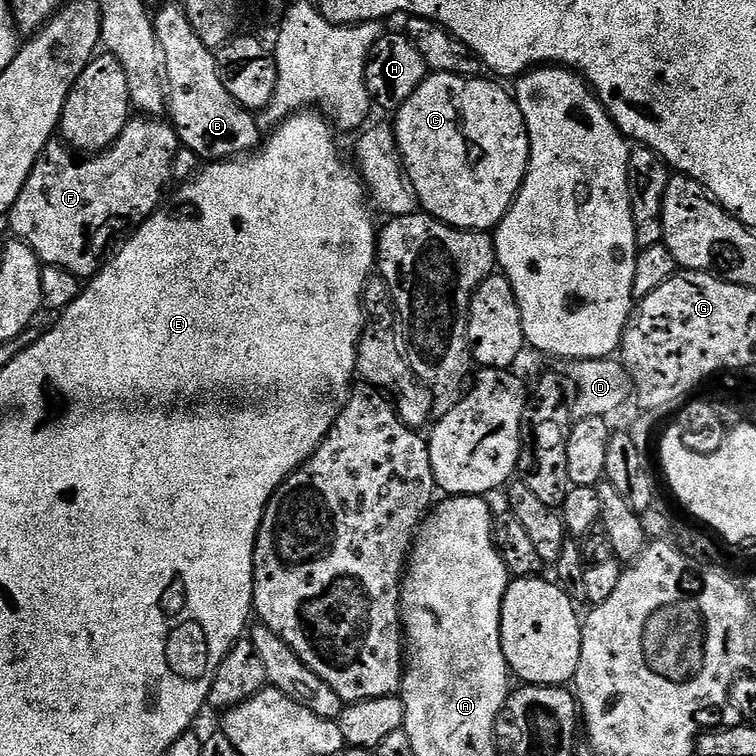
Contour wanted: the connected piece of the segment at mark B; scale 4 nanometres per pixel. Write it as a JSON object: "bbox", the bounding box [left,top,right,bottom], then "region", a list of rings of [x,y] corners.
{"bbox":[153,2,262,162],"region":[[[172,2],[157,13],[155,11],[153,24],[162,54],[166,54],[166,116],[176,129],[181,145],[204,162],[240,158],[261,147],[262,129],[257,117],[239,104],[234,94],[226,90],[226,86],[222,86],[222,78],[218,78],[215,51],[205,46],[198,34],[194,33],[179,3]]]}

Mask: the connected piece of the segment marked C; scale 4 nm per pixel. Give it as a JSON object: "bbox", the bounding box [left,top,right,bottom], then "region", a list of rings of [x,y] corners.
{"bbox":[394,72,530,232],"region":[[[433,72],[424,77],[418,90],[414,90],[414,94],[410,94],[410,98],[406,98],[404,105],[394,113],[397,150],[403,163],[407,182],[419,200],[419,207],[427,215],[433,216],[435,220],[440,220],[443,224],[449,224],[452,228],[467,228],[473,232],[488,232],[495,229],[500,220],[507,214],[508,207],[516,201],[518,190],[523,185],[524,175],[528,169],[528,155],[530,154],[526,122],[522,118],[522,110],[516,105],[515,95],[509,89],[507,92],[506,89],[499,88],[498,85],[491,84],[490,81],[484,79]]]}

